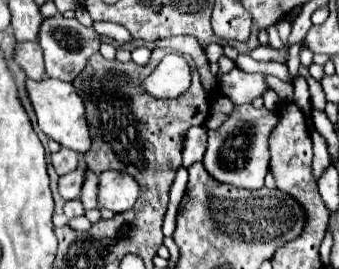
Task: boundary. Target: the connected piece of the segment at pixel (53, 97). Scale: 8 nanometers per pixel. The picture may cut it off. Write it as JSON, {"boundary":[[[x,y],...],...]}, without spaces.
{"boundary":[[[46,77],[42,81],[28,79],[26,87],[28,87],[30,101],[32,101],[32,107],[36,111],[38,127],[42,129],[42,133],[46,133],[50,139],[58,141],[62,147],[86,153],[92,147],[92,139],[90,139],[90,131],[88,131],[84,101],[76,93],[74,85],[72,83],[64,83],[64,81],[52,81],[52,79]]]}

